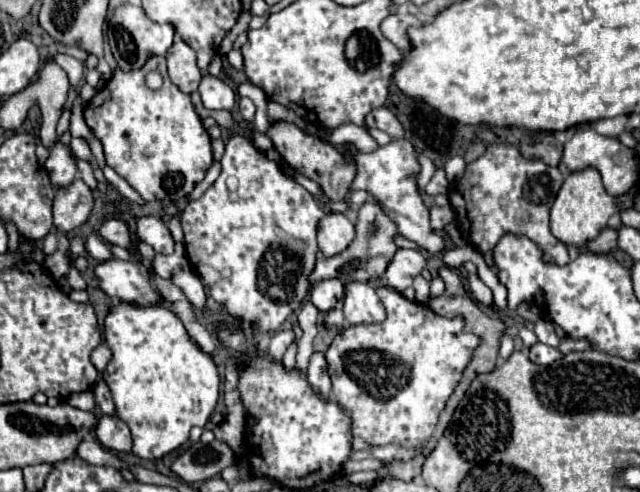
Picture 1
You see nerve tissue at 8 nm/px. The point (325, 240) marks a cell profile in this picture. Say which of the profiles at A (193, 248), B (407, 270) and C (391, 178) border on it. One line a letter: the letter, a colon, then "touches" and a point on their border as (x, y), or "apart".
A: touches (316, 234)
B: apart
C: apart

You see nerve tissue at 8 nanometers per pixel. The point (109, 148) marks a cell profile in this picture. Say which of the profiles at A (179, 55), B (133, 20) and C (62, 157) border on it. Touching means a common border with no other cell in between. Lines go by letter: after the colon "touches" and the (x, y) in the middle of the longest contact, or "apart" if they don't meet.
A: touches (172, 81)
B: touches (142, 64)
C: apart

